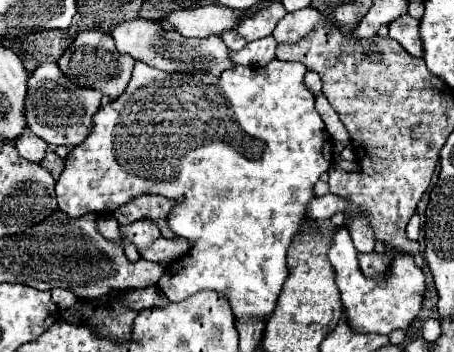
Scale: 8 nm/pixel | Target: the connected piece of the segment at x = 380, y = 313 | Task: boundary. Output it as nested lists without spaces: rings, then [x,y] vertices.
[[[343,228],[335,230],[333,246],[329,250],[329,260],[337,274],[337,286],[341,290],[341,302],[347,310],[349,324],[357,332],[391,334],[397,328],[409,328],[411,320],[420,313],[425,291],[425,276],[415,264],[411,254],[399,254],[391,270],[381,280],[369,280],[357,266],[357,250],[351,242],[349,232]]]

